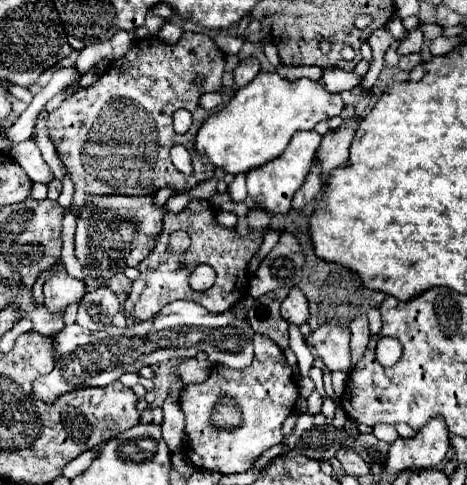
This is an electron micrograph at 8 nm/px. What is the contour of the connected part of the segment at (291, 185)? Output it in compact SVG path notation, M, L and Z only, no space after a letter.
M315 130L293 134L289 148L285 148L285 152L277 160L271 160L269 164L263 164L261 168L253 168L253 172L247 174L249 196L271 214L287 214L291 208L293 194L301 188L301 184L303 184L303 180L313 164L319 142L321 142L321 136Z

